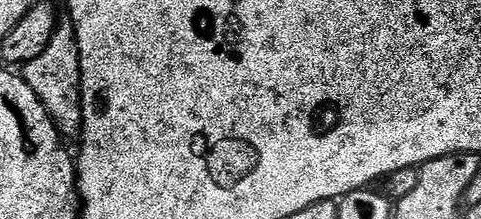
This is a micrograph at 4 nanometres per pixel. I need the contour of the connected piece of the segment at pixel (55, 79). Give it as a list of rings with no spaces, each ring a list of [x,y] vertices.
[[[70,22],[60,23],[56,28],[49,46],[45,46],[45,54],[33,58],[33,62],[22,65],[23,81],[31,87],[33,94],[45,106],[49,118],[64,138],[82,137],[83,134],[83,101],[79,98],[81,86],[81,58],[75,26]]]

